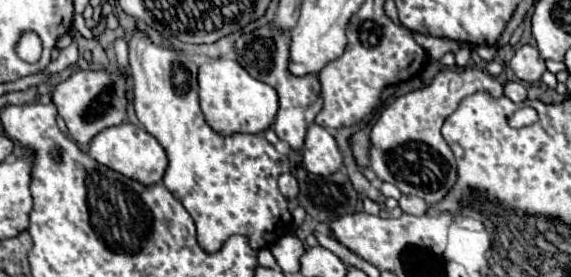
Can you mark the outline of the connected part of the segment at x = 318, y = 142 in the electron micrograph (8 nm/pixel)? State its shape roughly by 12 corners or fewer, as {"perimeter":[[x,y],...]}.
{"perimeter":[[308,128],[302,156],[306,170],[330,176],[342,166],[332,132]]}

